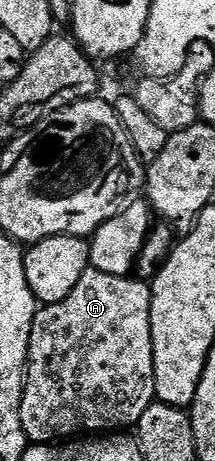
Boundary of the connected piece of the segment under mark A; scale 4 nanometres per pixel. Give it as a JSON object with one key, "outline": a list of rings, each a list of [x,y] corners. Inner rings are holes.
{"outline":[[[90,266],[66,299],[37,309],[19,410],[23,432],[31,443],[49,445],[87,434],[126,430],[142,420],[142,412],[156,401],[151,299],[147,281],[136,276],[110,276]]]}

